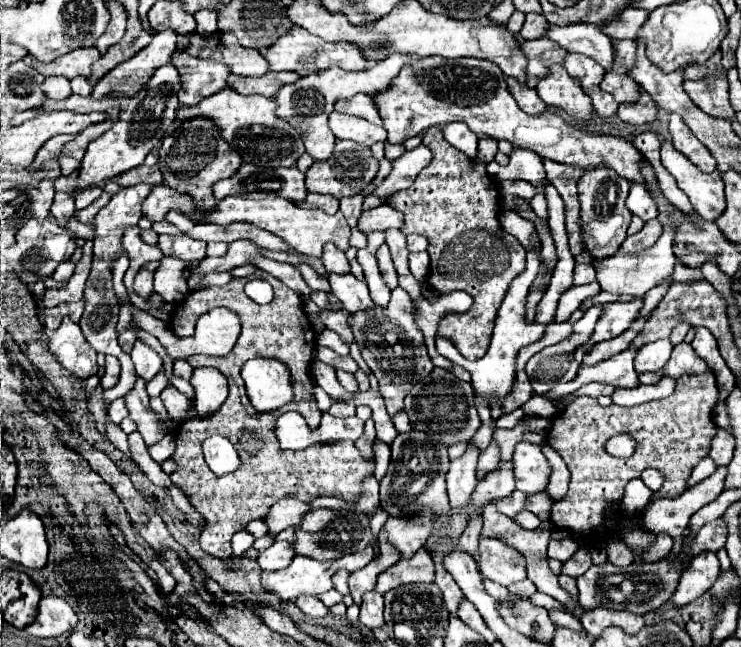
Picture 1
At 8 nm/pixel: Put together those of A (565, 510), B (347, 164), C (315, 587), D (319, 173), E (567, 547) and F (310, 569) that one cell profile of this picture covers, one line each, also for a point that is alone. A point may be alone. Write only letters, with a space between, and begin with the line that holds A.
A
B D
C F
E

